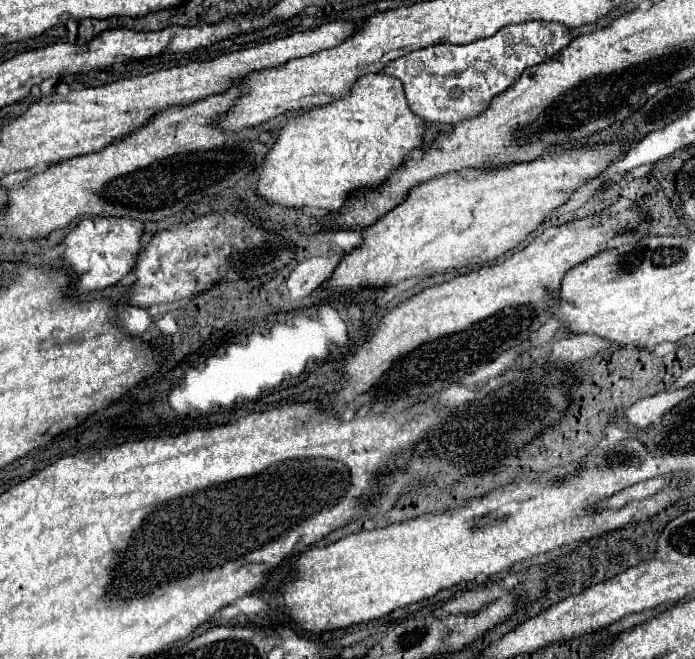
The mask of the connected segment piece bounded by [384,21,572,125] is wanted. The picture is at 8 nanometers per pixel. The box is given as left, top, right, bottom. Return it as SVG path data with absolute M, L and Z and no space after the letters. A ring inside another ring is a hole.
M528 21L506 25L496 35L466 45L430 45L412 51L386 65L384 73L404 83L410 109L428 123L456 125L464 119L482 115L490 101L506 91L522 75L526 67L540 65L548 57L562 51L572 41L568 27L548 21Z

